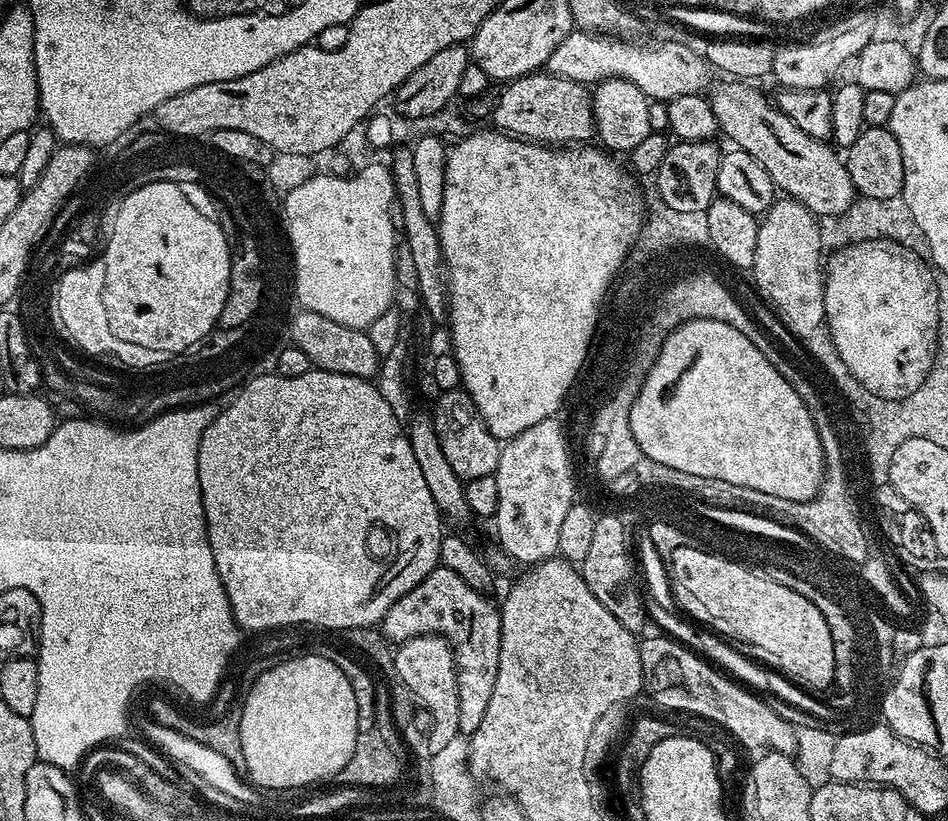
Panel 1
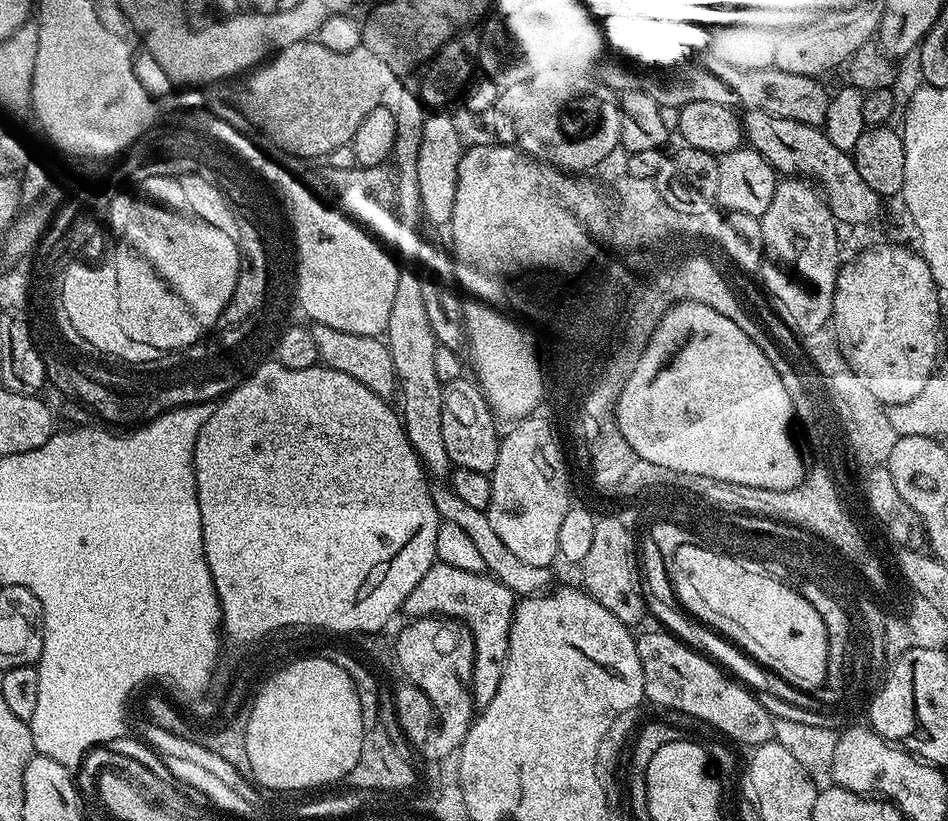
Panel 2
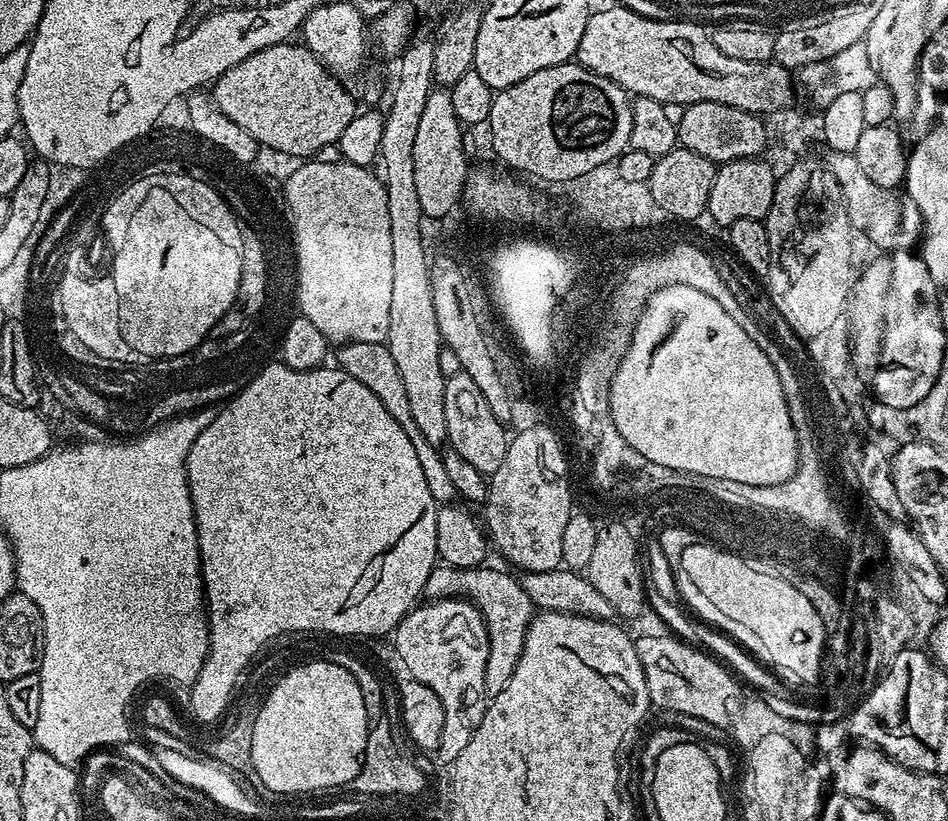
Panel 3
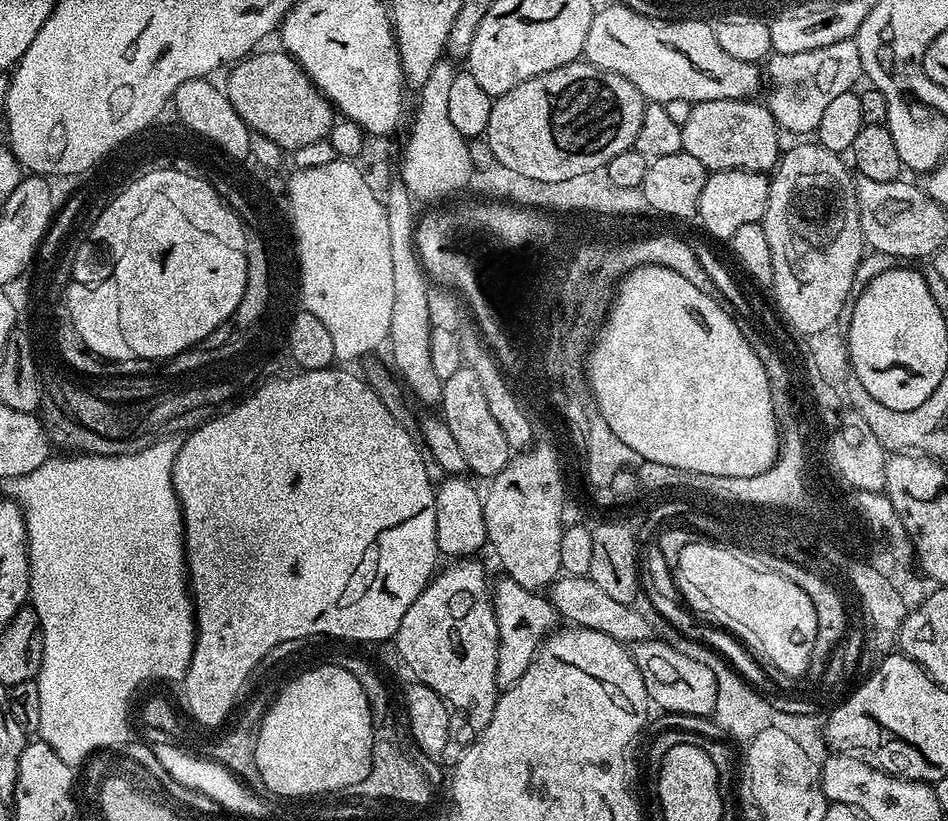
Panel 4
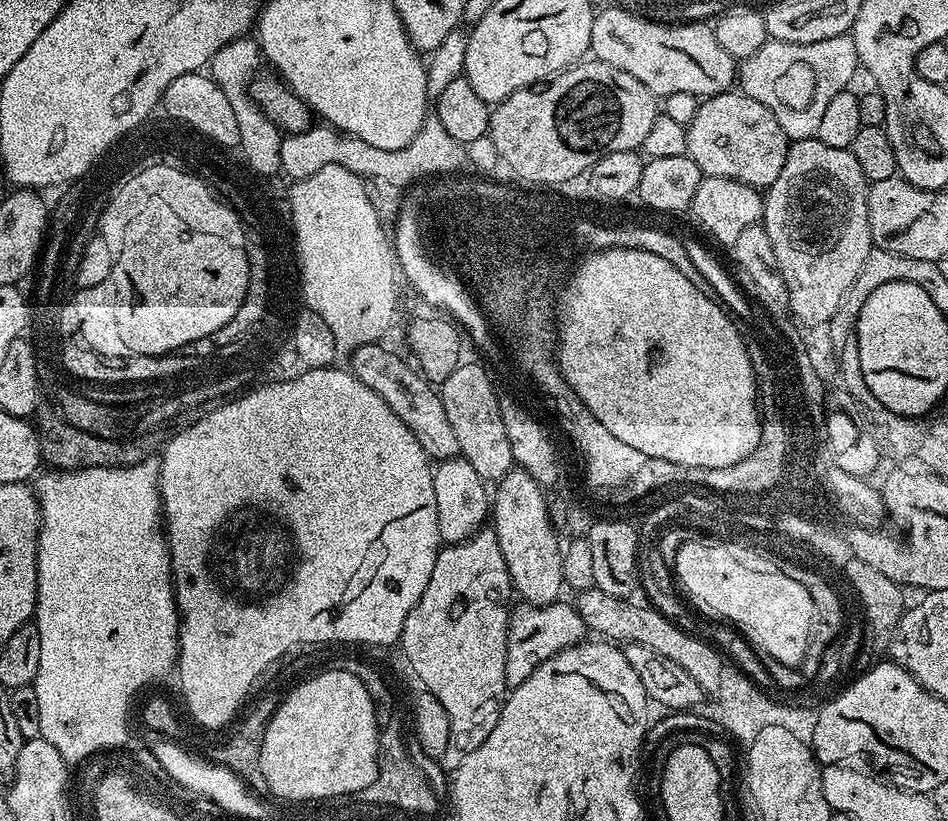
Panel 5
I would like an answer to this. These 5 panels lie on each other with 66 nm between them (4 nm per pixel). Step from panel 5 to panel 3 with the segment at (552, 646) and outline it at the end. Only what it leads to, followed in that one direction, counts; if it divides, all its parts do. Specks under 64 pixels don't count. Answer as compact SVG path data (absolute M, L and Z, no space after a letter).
M441 563L432 569L430 578L426 578L423 590L425 597L433 600L445 598L463 598L472 601L476 609L488 623L488 641L490 654L486 658L486 690L489 697L498 695L510 682L510 674L514 674L514 666L518 666L518 658L522 654L524 639L534 615L534 607L523 589L521 581L511 571L503 572L500 568L451 568Z

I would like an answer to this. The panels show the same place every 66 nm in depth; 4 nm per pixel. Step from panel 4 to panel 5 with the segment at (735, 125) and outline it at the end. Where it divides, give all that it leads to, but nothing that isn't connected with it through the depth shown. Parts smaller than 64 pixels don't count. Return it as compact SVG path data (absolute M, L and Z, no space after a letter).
M729 90L701 99L698 114L686 126L688 155L698 162L704 176L734 178L751 188L767 190L786 166L789 138L778 126L778 118L762 102L750 98L743 90Z

